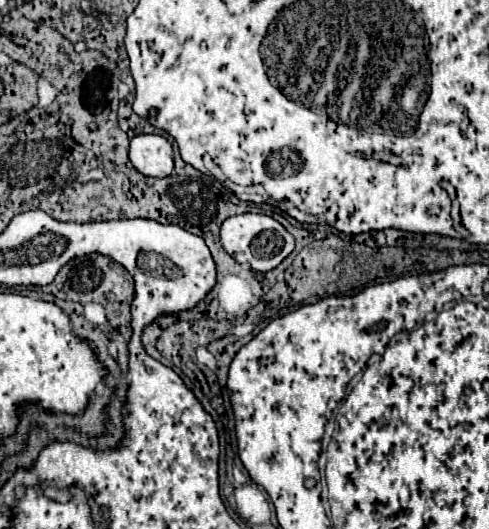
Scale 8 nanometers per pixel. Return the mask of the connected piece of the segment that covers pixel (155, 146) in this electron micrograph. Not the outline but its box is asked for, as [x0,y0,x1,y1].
[130,135,174,177]

